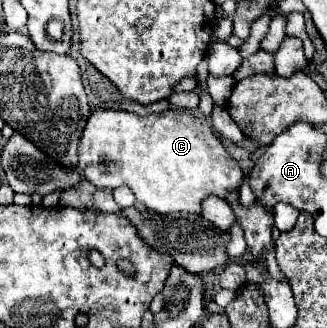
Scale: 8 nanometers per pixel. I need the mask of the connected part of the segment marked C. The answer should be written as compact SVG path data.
M93 107L79 139L79 171L83 177L93 183L97 189L115 189L115 187L129 187L137 201L145 203L153 213L167 215L167 213L199 213L201 201L207 195L219 195L225 199L227 189L239 189L243 181L243 171L239 163L227 153L219 135L193 115L167 109L161 113L149 113L145 117L135 115L131 111L115 111L115 109L101 109Z

